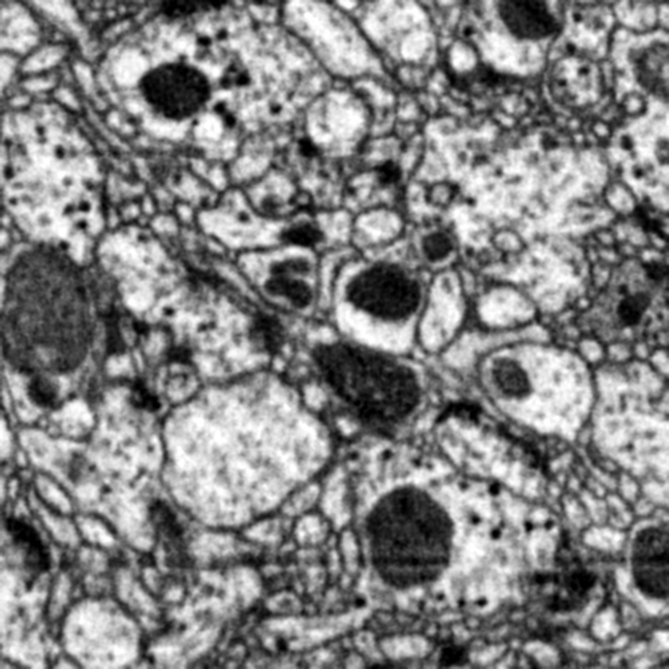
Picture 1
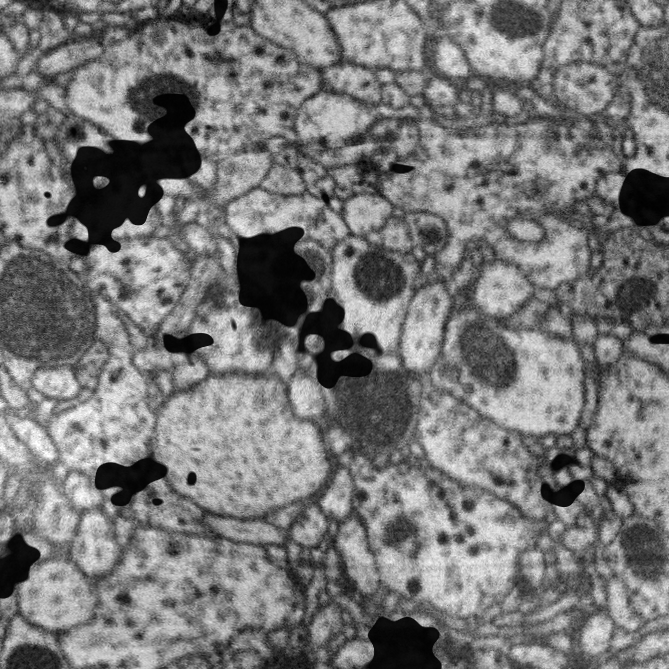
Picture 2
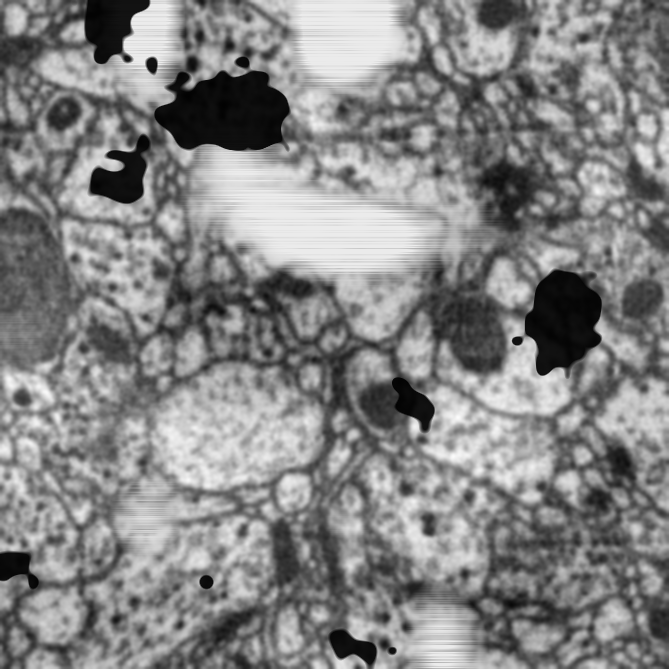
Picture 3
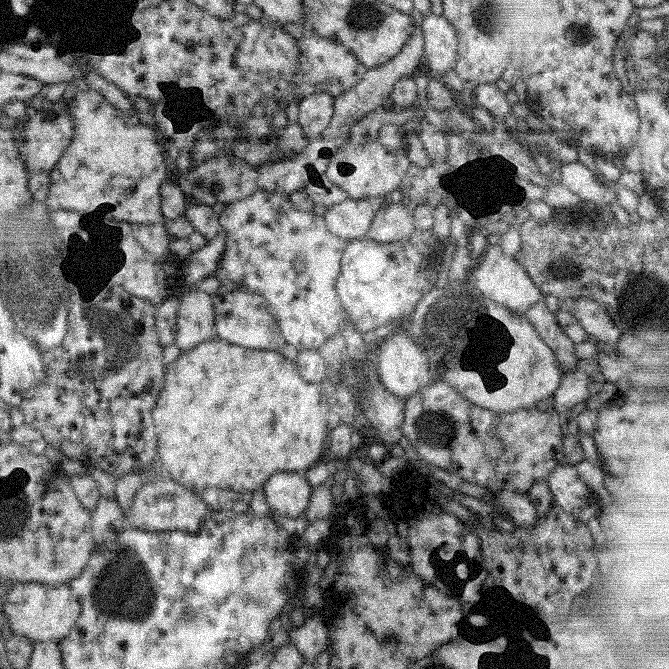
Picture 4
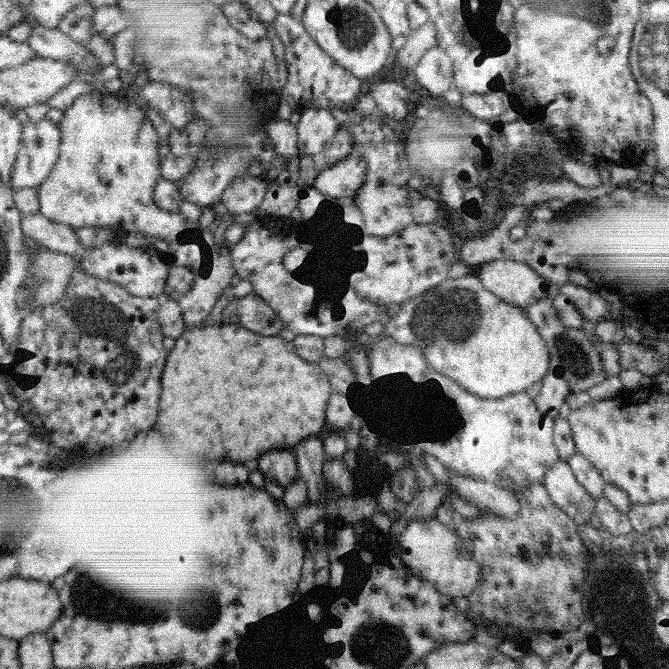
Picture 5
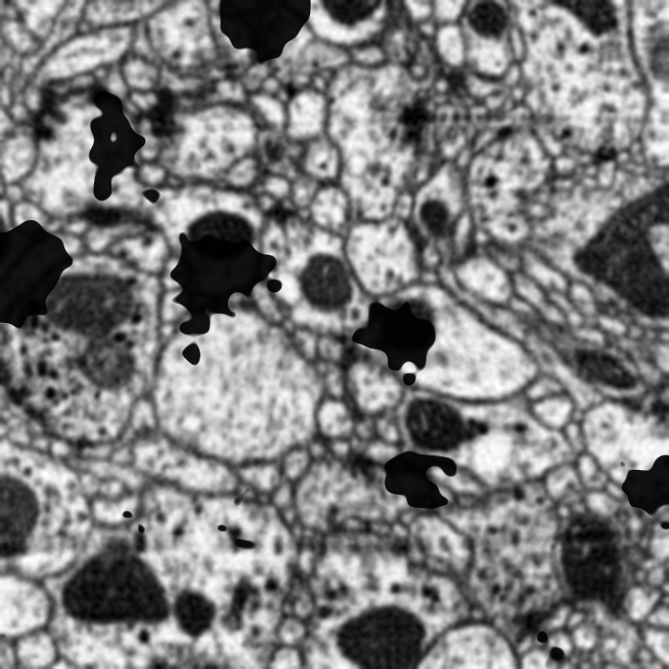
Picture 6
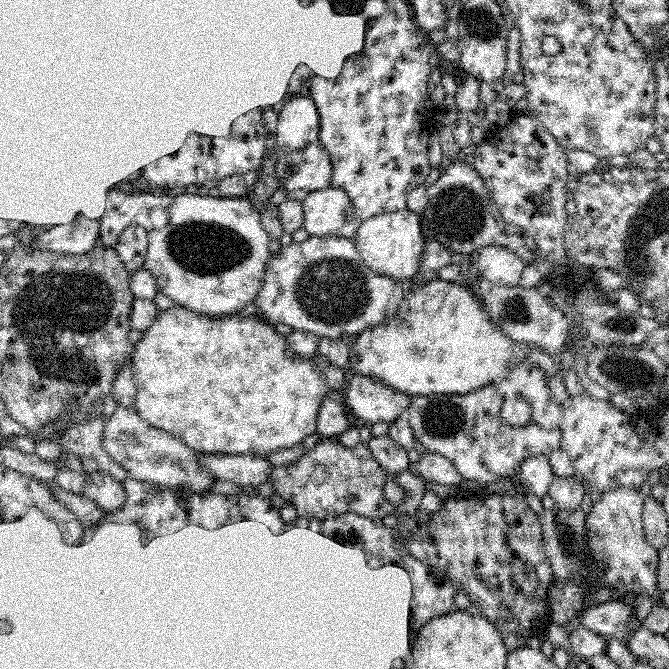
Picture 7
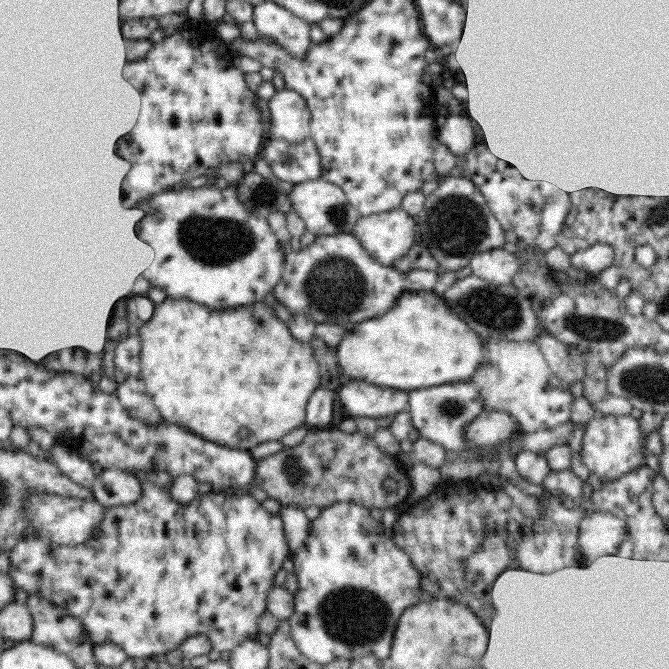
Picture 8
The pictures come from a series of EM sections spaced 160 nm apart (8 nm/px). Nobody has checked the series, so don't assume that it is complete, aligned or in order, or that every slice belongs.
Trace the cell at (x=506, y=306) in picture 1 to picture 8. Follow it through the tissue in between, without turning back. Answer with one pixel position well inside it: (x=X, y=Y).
(x=499, y=266)

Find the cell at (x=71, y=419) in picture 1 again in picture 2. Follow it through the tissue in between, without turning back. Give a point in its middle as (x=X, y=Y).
(x=55, y=381)

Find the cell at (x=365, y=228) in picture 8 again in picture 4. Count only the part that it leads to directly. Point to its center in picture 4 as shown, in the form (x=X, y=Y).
(x=378, y=283)

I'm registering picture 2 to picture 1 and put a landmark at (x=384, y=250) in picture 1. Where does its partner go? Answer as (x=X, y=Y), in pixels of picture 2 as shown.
(x=382, y=240)

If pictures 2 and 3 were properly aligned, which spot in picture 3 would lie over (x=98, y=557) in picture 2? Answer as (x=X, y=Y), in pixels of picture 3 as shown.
(x=110, y=576)

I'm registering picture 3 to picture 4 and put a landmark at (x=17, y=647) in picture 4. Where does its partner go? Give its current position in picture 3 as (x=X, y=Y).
(x=7, y=647)

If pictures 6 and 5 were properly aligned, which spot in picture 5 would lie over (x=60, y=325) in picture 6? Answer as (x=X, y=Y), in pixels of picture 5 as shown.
(x=61, y=337)

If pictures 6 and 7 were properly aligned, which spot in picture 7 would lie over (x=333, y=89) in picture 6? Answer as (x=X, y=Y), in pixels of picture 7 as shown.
(x=334, y=96)

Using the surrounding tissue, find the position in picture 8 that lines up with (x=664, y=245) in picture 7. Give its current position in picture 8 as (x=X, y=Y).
(x=657, y=255)

